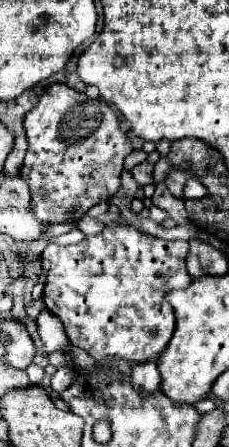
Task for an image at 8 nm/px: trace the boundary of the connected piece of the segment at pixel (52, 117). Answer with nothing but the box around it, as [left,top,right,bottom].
[22,84,132,224]

